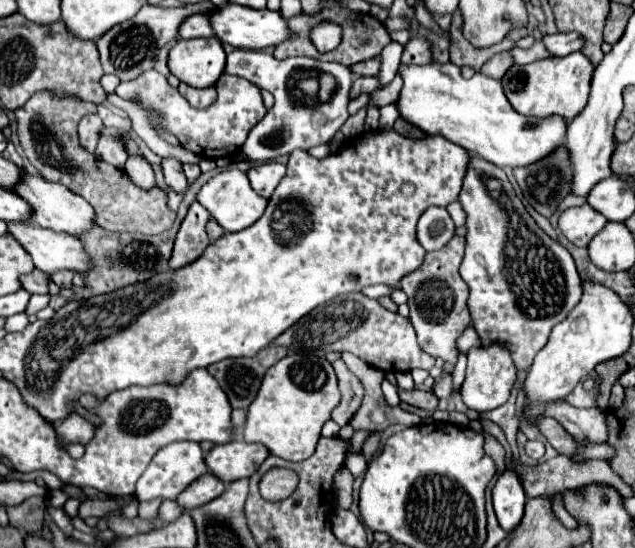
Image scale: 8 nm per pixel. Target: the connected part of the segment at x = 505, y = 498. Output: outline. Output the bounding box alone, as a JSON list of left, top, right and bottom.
[493,470,525,532]

